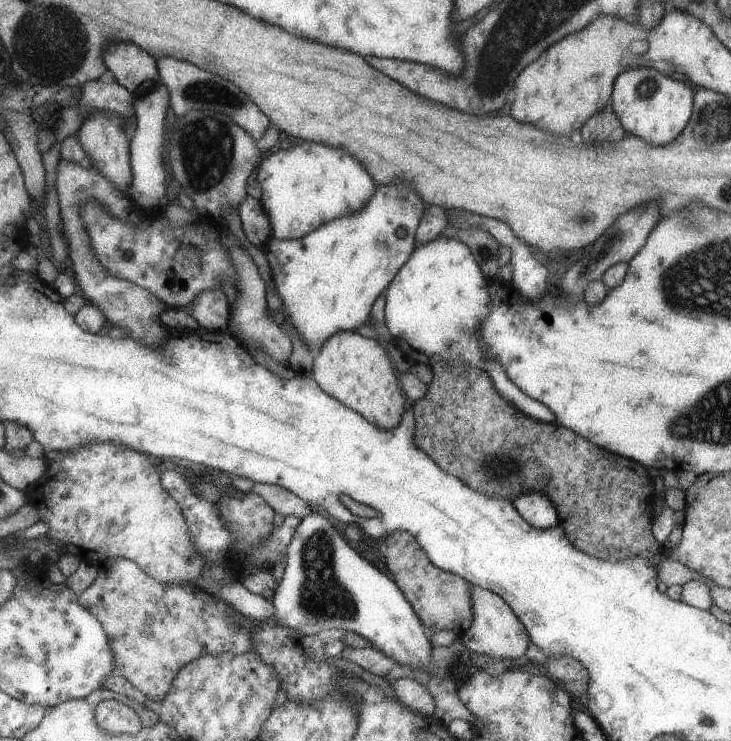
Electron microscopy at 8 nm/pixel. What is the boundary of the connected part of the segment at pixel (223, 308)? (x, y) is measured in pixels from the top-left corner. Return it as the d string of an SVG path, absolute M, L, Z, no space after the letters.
M221 287L199 294L199 300L193 304L193 308L188 309L200 329L209 332L228 332L230 306Z

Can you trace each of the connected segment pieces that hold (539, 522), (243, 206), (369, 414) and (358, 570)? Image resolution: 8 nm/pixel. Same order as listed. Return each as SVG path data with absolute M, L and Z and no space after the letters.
M535 491L524 492L513 499L514 507L522 515L527 524L539 530L547 530L559 524L558 511L550 500Z
M247 195L238 206L238 215L245 238L259 250L261 240L265 240L266 244L271 238L269 218L262 208L261 201Z
M337 331L319 347L319 354L312 359L311 375L323 392L342 401L377 428L391 430L401 422L403 394L391 360L375 338L365 336L363 331Z
M313 510L301 518L285 552L285 567L281 579L278 580L275 587L272 600L274 608L272 619L278 625L282 625L283 628L291 628L294 635L296 632L299 632L299 635L317 635L321 630L341 628L341 630L365 638L381 654L394 659L400 666L427 672L427 668L415 668L415 666L429 664L431 646L423 634L423 626L417 618L417 613L413 612L409 606L410 601L403 598L401 589L395 586L395 582L387 574L379 572L373 564L369 564L365 558L361 558L351 546L347 546L345 538L339 536L337 530L321 514L315 514L315 510Z

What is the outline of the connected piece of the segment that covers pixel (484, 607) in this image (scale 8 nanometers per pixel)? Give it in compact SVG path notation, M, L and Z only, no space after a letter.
M471 585L470 591L471 612L474 612L474 618L471 620L471 626L461 634L465 652L485 654L493 659L508 658L517 661L523 659L525 650L529 646L530 637L527 636L522 621L510 609L510 605L502 597L487 589Z

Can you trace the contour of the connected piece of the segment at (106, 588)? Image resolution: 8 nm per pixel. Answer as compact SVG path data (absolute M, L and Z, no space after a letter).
M127 559L96 560L96 577L78 595L80 605L88 609L102 623L109 637L110 649L114 653L114 668L117 674L130 681L143 696L161 702L170 692L174 679L182 666L207 654L245 654L251 651L253 624L235 612L231 605L197 590L193 584L163 584L153 580L139 568L138 564Z

